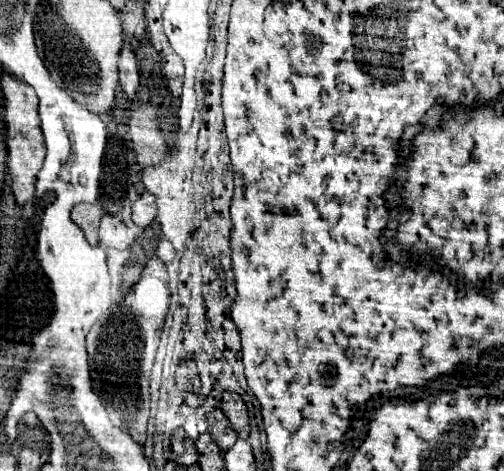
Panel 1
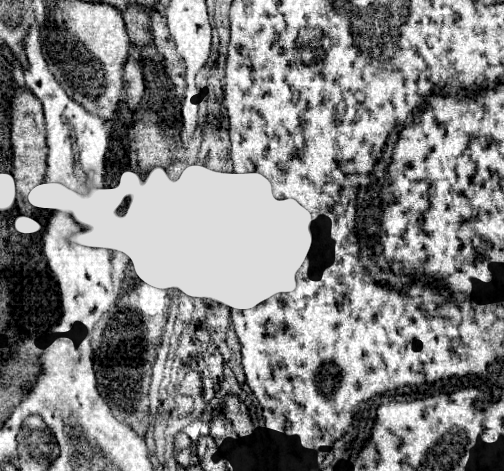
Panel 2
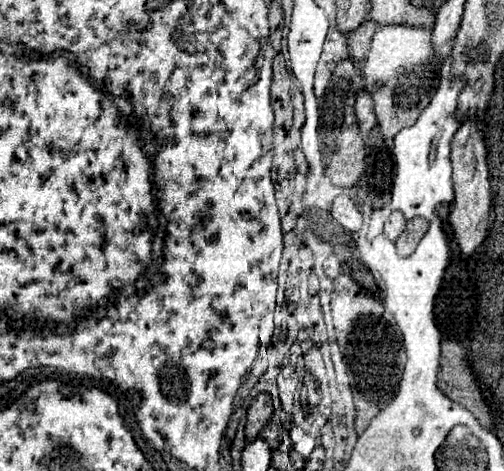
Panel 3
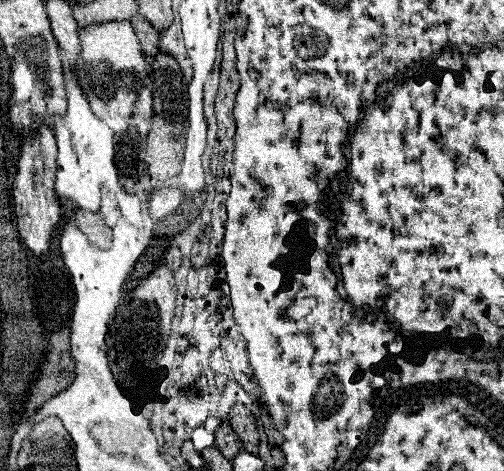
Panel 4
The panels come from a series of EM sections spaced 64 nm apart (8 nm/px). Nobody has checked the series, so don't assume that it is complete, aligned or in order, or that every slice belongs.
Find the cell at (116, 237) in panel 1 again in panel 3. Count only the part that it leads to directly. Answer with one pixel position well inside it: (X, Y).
(395, 223)

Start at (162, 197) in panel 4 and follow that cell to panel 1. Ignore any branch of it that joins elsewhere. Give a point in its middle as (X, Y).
(145, 208)

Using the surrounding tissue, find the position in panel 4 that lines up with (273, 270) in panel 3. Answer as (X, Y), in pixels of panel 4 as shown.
(231, 261)

